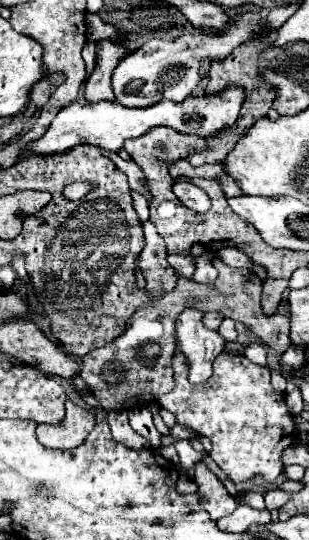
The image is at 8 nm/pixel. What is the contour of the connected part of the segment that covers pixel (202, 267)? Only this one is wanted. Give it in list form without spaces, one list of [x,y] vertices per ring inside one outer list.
[[[204,252],[202,256],[196,258],[196,272],[194,272],[194,280],[202,282],[202,284],[210,284],[214,282],[218,276],[218,270],[212,266],[212,262],[208,260],[208,254]]]

